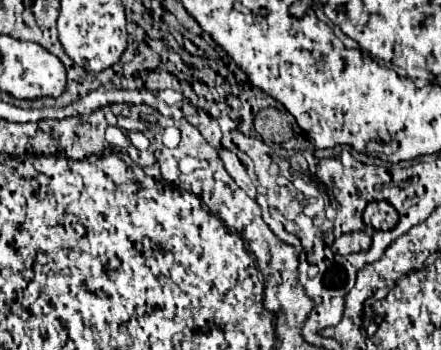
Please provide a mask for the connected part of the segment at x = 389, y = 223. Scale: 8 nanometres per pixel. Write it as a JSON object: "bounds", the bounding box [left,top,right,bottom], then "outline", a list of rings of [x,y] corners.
{"bounds":[363,201,399,231],"outline":[[[371,201],[365,207],[363,221],[365,221],[367,227],[389,231],[389,229],[393,229],[397,225],[399,215],[397,215],[397,211],[395,211],[395,207],[391,203],[387,203],[387,201]]]}

